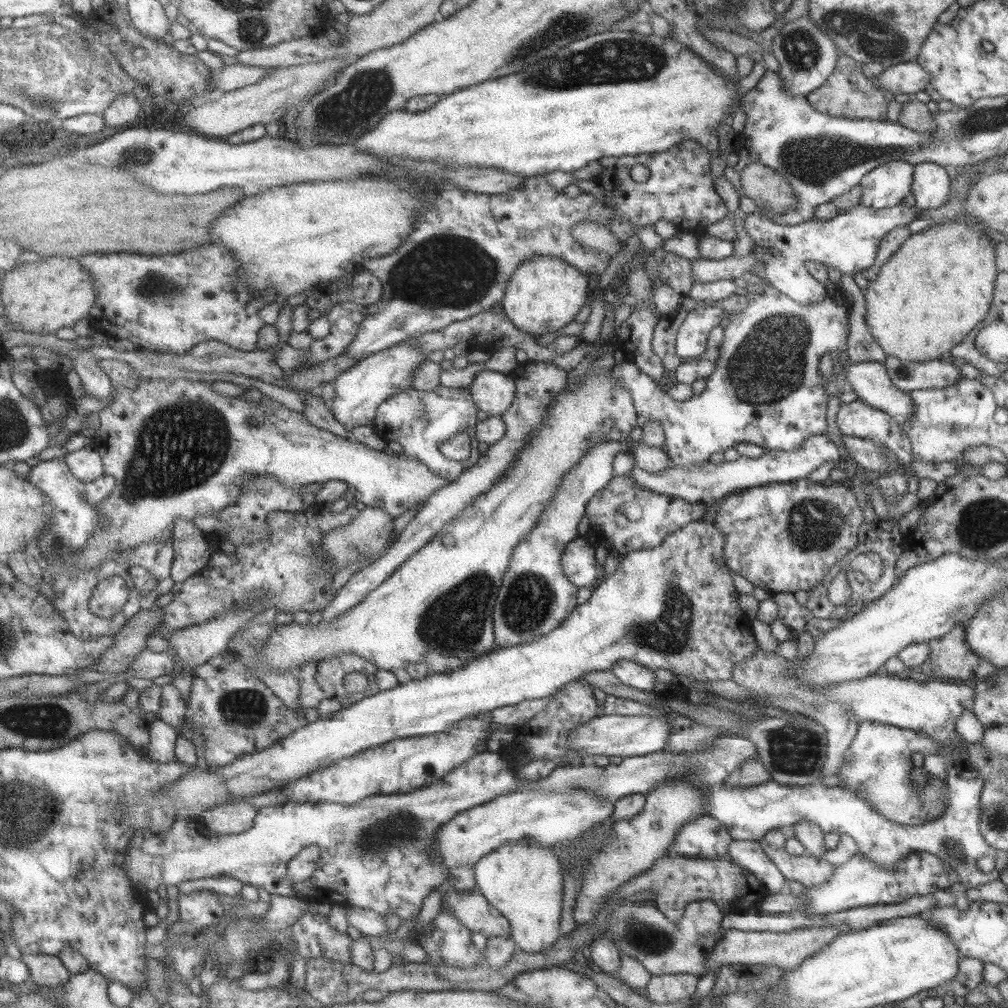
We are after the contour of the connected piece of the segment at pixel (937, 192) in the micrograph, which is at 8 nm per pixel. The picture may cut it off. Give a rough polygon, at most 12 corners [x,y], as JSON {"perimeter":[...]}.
{"perimeter":[[934,162],[914,165],[912,194],[919,209],[950,200],[952,180]]}

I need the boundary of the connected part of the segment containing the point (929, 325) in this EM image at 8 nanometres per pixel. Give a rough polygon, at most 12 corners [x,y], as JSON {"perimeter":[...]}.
{"perimeter":[[976,217],[911,234],[869,281],[887,356],[942,359],[986,319]]}

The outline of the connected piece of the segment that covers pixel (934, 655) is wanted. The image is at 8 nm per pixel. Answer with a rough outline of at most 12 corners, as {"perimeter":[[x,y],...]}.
{"perimeter":[[966,625],[928,641],[924,674],[981,681],[998,667],[970,648]]}

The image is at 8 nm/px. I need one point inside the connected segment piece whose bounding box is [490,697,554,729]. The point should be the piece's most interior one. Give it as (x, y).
(518, 715)

